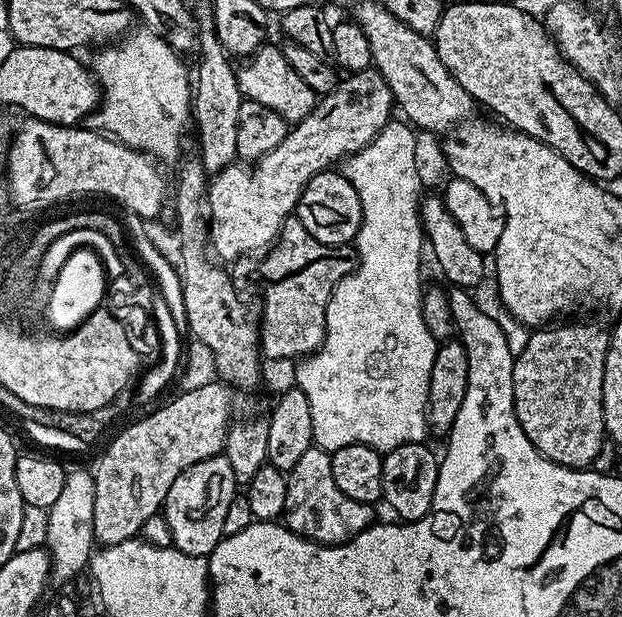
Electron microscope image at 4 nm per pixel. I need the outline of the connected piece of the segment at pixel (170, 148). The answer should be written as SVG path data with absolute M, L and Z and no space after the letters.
M141 28L139 32L130 33L128 36L120 39L116 44L109 44L100 51L101 54L94 62L91 62L91 73L97 79L98 87L101 89L101 101L91 118L92 129L114 137L118 142L122 142L125 146L130 146L136 150L142 150L143 153L152 156L154 159L162 160L166 158L167 161L176 163L182 157L181 151L181 137L185 134L185 125L188 127L191 122L191 70L185 67L186 59L178 54L168 46L165 41L157 34L151 34L148 30Z

